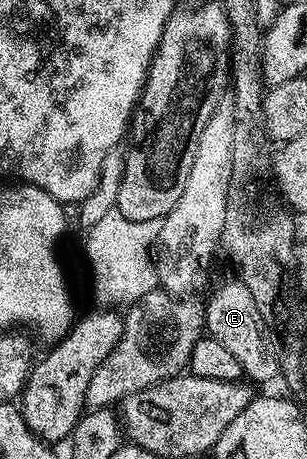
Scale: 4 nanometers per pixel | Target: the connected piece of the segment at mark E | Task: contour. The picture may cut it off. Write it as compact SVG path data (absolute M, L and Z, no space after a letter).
M237 277L232 279L230 283L214 289L209 305L207 303L204 310L205 326L211 338L219 341L219 345L224 345L239 360L246 380L254 384L269 383L273 378L276 380L281 373L282 352L279 350L279 343L273 340L273 335L269 332L269 323L255 305L247 285L241 283Z

